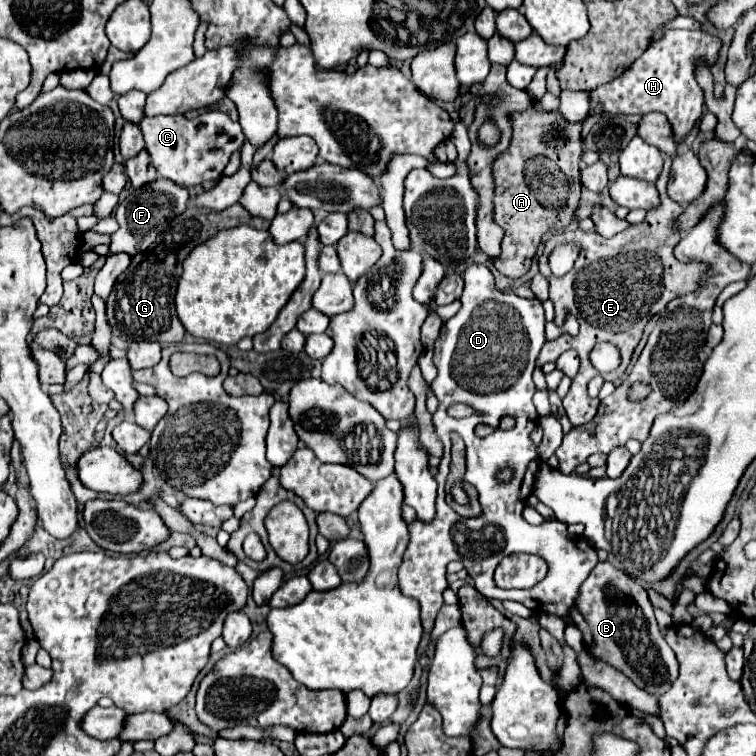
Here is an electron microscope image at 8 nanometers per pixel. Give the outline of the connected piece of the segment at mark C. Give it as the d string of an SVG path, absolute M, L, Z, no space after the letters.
M220 110L204 112L192 120L182 114L142 118L140 128L144 134L146 150L152 158L158 176L168 178L186 188L202 182L220 180L230 156L244 144L240 124L230 120L230 116Z

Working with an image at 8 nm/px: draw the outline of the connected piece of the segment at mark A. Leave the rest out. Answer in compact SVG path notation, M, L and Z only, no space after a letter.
M536 106L528 108L528 110L522 110L522 112L514 112L510 114L510 124L512 124L512 140L510 140L510 146L496 156L496 160L492 162L492 176L494 176L494 222L504 230L504 238L502 238L502 254L494 260L494 266L498 268L500 274L508 276L508 278L520 278L522 274L526 274L530 270L530 264L536 256L536 250L538 250L538 244L542 240L542 236L546 232L558 232L566 226L570 226L572 218L574 218L574 210L578 210L580 206L580 168L578 168L578 162L580 162L580 154L582 154L582 124L584 120L580 122L568 122L558 110L554 112L546 112L546 110L538 110Z

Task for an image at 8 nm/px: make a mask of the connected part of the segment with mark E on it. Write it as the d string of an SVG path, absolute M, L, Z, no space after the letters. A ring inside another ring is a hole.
M664 154L664 168L662 168L660 178L656 180L660 204L646 214L642 224L628 228L614 238L602 238L598 232L582 232L582 230L554 234L546 242L544 254L540 256L540 272L544 276L548 276L548 280L550 280L550 296L552 296L554 310L556 310L554 322L558 326L562 326L566 310L570 310L580 322L580 334L576 338L564 334L556 340L548 340L542 346L540 356L536 360L536 366L542 368L546 362L558 360L558 356L566 350L578 352L580 368L576 378L572 380L570 392L562 400L566 414L568 414L574 428L590 422L594 418L594 414L597 413L600 404L597 398L590 398L586 394L588 382L594 376L598 376L598 372L594 370L589 360L592 346L598 340L612 340L612 342L618 344L618 348L622 352L622 364L612 374L606 374L610 380L618 380L620 376L624 376L624 372L630 364L632 352L642 338L646 322L654 314L662 312L664 304L668 304L672 298L676 298L680 294L680 288L688 288L688 292L694 292L698 288L702 274L706 272L704 264L698 264L698 262L682 264L672 254L676 242L680 240L680 234L676 234L672 230L672 222L678 218L678 214L684 210L684 206L672 202L666 194L670 164L672 164L672 156ZM566 242L578 244L580 256L578 256L578 260L574 262L574 268L568 274L564 274L562 278L554 278L552 272L550 272L550 266L548 266L548 256L552 254L552 250L556 246L566 244Z

